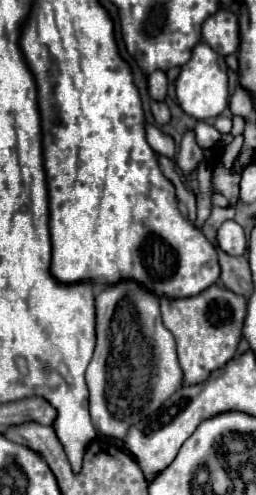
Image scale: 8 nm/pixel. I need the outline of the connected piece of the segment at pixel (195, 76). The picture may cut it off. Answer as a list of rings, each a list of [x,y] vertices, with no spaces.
[[[199,42],[191,58],[185,66],[181,66],[181,74],[175,82],[177,90],[177,100],[179,106],[183,108],[185,114],[197,118],[197,120],[207,120],[207,118],[217,118],[225,108],[227,108],[227,72],[225,72],[225,58],[219,56],[211,46],[205,42]]]

